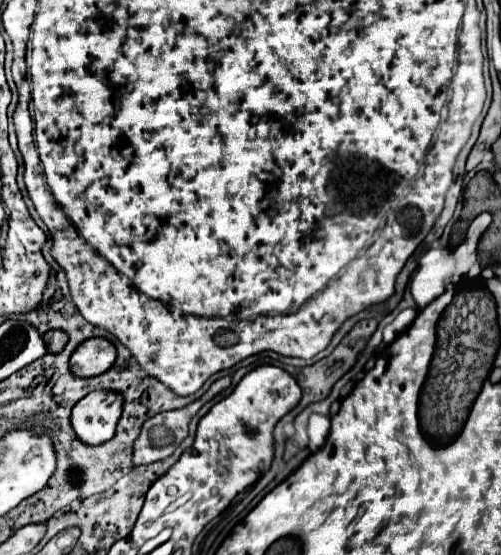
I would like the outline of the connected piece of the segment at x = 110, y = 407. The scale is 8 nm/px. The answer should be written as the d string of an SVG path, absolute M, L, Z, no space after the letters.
M95 390L71 410L71 428L87 446L99 446L113 438L121 416L123 398L111 390Z

